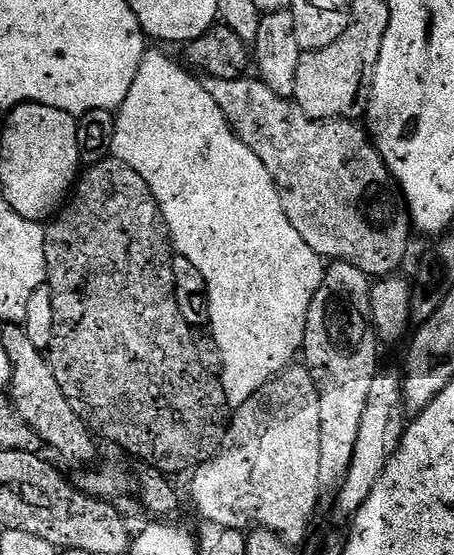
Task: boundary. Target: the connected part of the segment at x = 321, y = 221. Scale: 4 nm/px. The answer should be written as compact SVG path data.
M241 76L234 80L218 80L217 78L205 77L203 84L206 92L210 92L210 96L214 96L214 104L218 104L218 108L222 108L222 116L226 116L226 120L238 136L238 140L242 140L242 144L246 144L246 148L250 148L250 152L254 152L254 156L258 156L258 160L262 160L262 164L266 164L266 172L270 172L270 176L278 188L278 196L282 200L286 220L290 220L290 224L294 224L298 236L302 236L302 240L306 240L306 244L310 244L310 248L314 248L314 252L319 254L321 258L332 262L354 264L354 268L358 268L373 280L395 275L399 271L396 269L403 264L404 257L408 254L408 241L411 240L412 234L414 235L414 226L406 213L406 202L400 193L399 185L394 181L391 169L384 162L384 157L376 150L367 129L347 118L331 118L325 122L317 122L315 118L306 116L295 101L278 96L266 83L255 77L252 78Z

